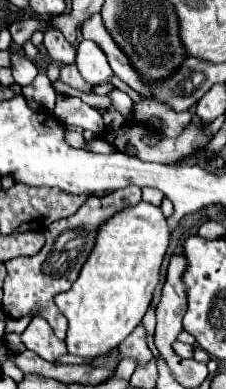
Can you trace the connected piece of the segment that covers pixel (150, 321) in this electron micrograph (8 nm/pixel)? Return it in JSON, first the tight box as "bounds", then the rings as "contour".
{"bounds":[143,305,157,357],"contour":[[[151,305],[151,307],[149,307],[149,311],[145,313],[143,325],[145,325],[145,329],[147,329],[147,335],[149,335],[149,347],[151,347],[153,355],[157,357],[157,349],[155,349],[155,345],[153,345],[153,331],[155,331],[155,305]]]}

